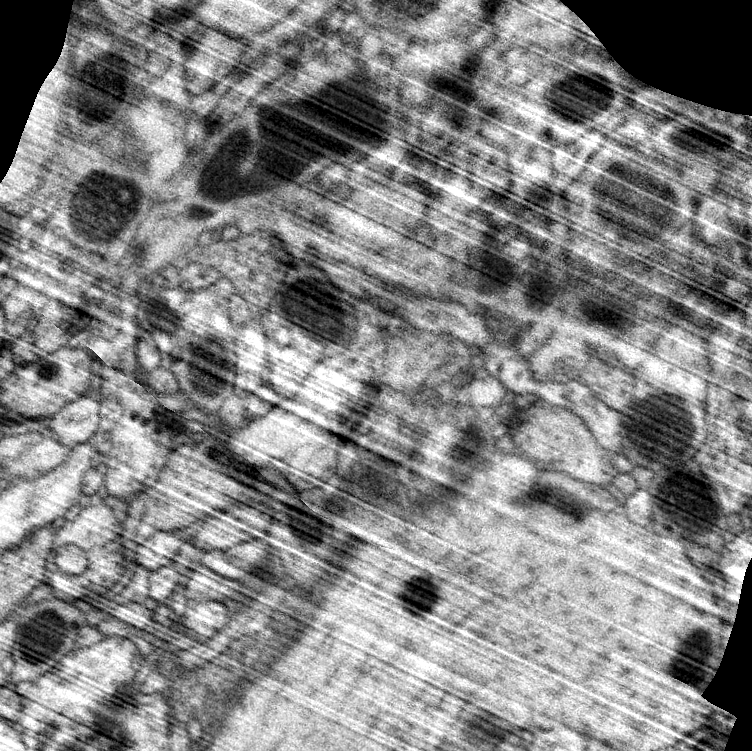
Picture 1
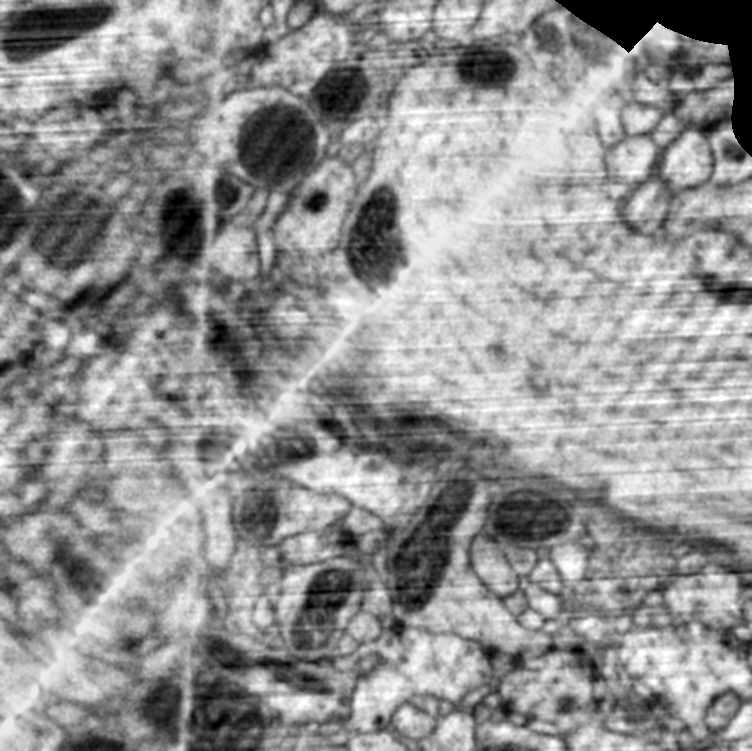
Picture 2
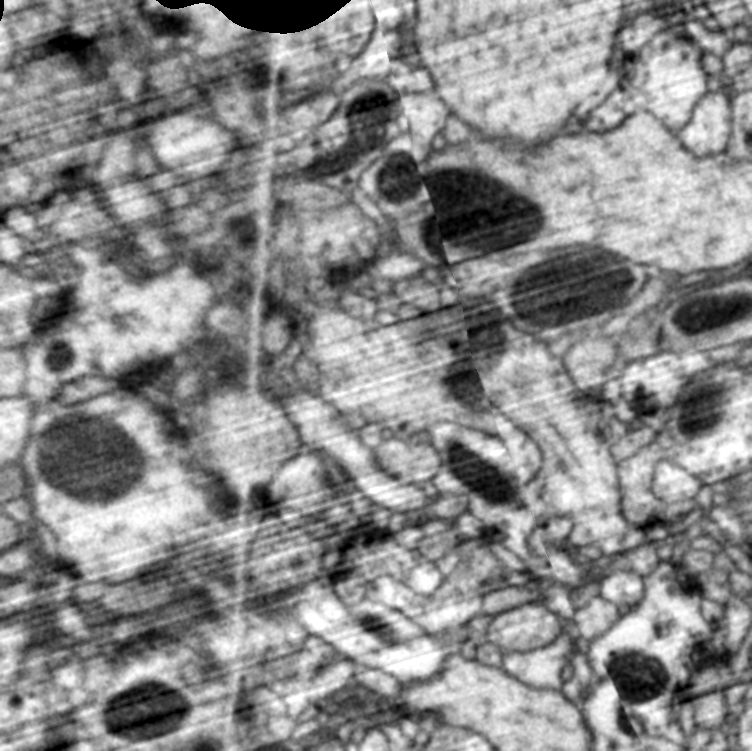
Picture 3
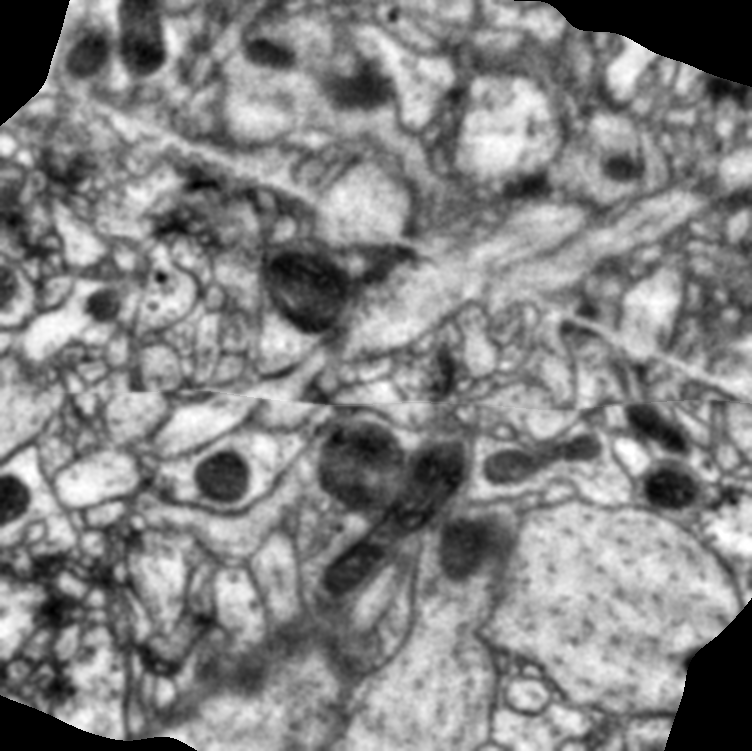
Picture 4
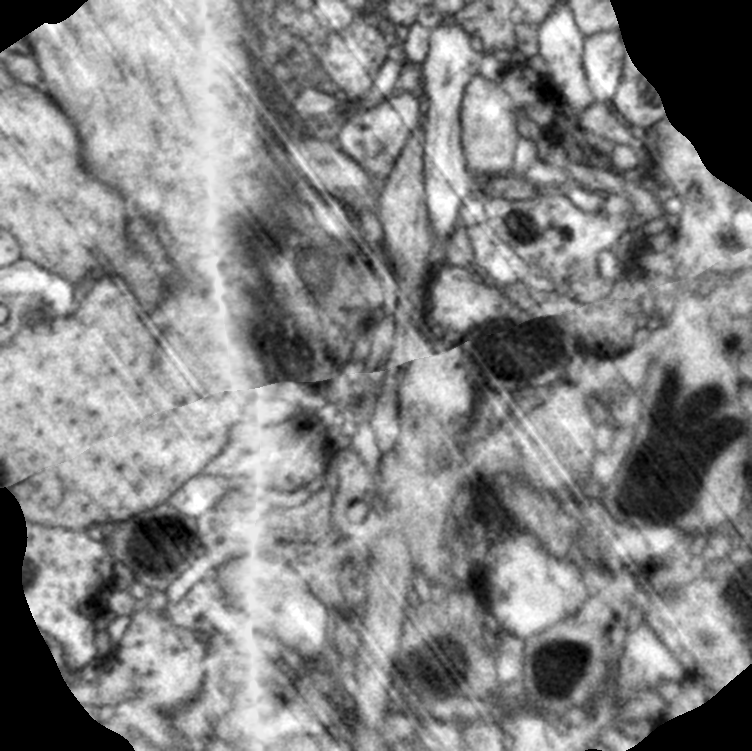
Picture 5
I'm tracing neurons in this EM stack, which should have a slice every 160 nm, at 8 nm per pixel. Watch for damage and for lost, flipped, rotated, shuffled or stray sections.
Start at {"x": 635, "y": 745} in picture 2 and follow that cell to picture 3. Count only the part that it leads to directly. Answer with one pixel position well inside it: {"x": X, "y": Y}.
{"x": 541, "y": 728}

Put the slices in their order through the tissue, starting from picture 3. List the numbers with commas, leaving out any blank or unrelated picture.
3, 4, 5, 1, 2

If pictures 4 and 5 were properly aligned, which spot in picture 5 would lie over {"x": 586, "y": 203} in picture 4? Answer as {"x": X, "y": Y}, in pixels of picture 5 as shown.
{"x": 429, "y": 622}

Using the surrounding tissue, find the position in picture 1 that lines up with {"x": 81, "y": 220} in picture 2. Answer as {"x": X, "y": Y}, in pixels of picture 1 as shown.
{"x": 637, "y": 220}

